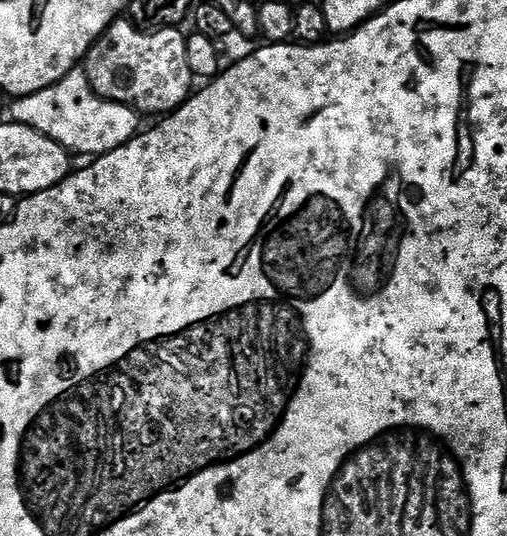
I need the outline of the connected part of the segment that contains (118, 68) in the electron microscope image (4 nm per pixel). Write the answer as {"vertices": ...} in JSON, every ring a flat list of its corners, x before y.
{"vertices":[[119,18,110,25,90,48,84,71,92,90,105,100,127,104,139,114,174,112,192,95,190,83,196,77,190,72,185,49,187,33,181,27,143,30,129,18]]}

